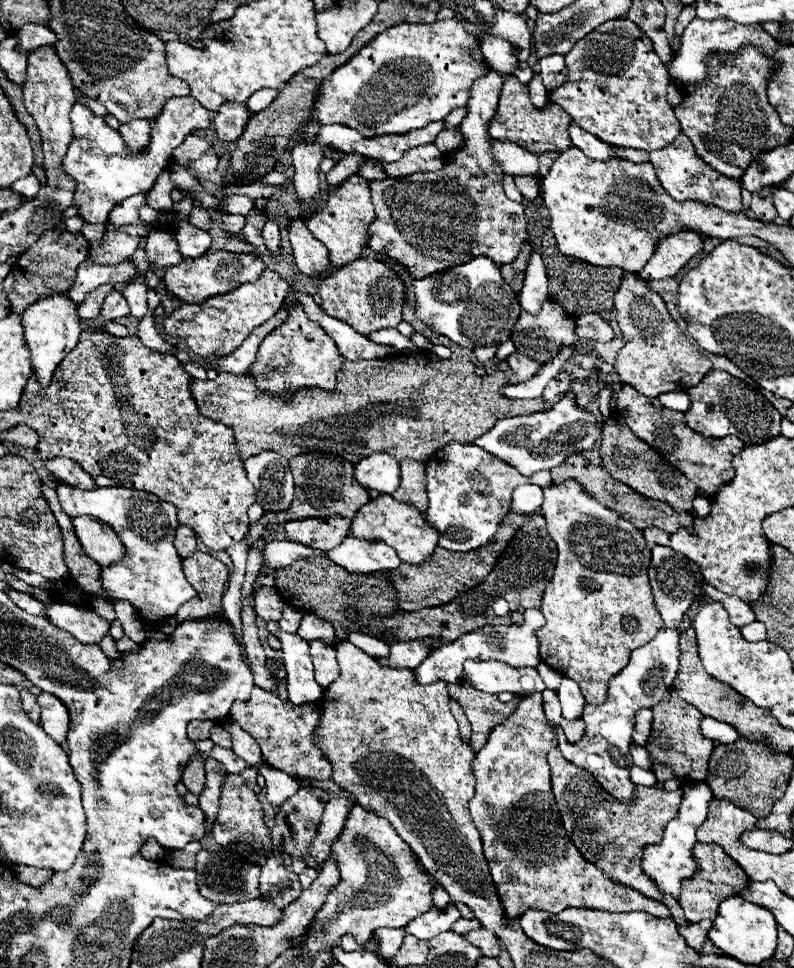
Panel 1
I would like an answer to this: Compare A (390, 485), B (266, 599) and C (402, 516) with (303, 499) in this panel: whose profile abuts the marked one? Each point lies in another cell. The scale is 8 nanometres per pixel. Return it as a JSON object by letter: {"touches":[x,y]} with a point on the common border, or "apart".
{"A":{"touches":[357,481]},"B":"apart","C":{"touches":[360,506]}}

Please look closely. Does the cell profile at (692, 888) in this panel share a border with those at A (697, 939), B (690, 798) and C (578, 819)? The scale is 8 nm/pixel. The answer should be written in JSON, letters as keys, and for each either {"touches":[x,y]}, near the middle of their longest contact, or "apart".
{"A":{"touches":[701,920]},"B":{"touches":[694,872]},"C":{"touches":[682,909]}}

